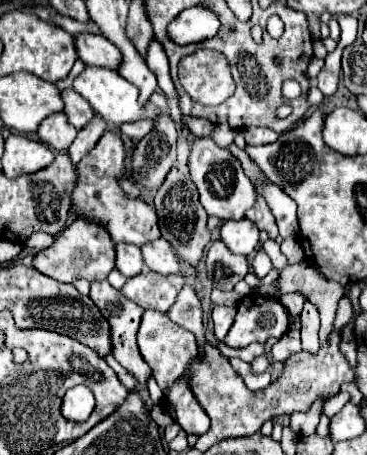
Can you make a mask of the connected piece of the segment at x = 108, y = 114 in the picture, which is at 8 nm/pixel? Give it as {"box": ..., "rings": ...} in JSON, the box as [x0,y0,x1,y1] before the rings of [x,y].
{"box":[73,65,155,125],"rings":[[[85,65],[83,73],[75,79],[73,83],[73,89],[85,97],[89,101],[89,105],[99,113],[103,115],[103,119],[107,123],[115,123],[115,125],[121,125],[125,121],[139,121],[139,119],[153,119],[155,115],[155,107],[151,103],[147,103],[147,109],[139,105],[137,101],[137,87],[133,83],[129,83],[127,79],[123,79],[117,71],[111,71],[107,67],[91,67],[91,65]]]}

